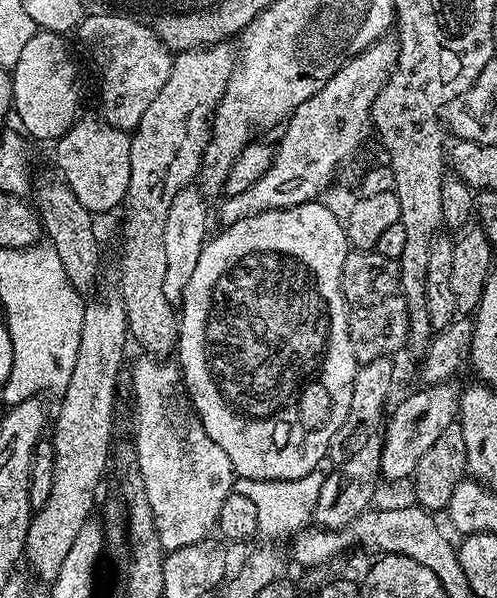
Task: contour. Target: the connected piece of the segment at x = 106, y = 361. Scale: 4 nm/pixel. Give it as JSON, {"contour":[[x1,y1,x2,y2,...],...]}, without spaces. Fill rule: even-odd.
{"contour":[[121,295,106,296,103,300,89,301,84,310,84,330,80,336,80,351,76,356,76,366,72,368,72,378,68,380,68,386,60,393,62,405,58,408,58,417,53,417,52,432,54,428,54,436,52,435,52,443,54,445,54,473,52,474,52,494,48,494,48,502,44,502,42,508,37,509,30,517,30,525,28,526,28,534,26,535,26,551,24,553,25,563,30,563,34,570,33,575,39,581,52,582,56,578,56,574,60,574,60,565,64,562,64,557,68,555,68,549,72,546,76,534,80,534,80,530,91,519,90,511,94,508,94,499,98,496,98,487,102,484,102,475,106,472,106,463,111,463,112,448,110,452,110,442,114,438,114,399,118,396,118,375,122,372,122,359,126,356,126,340,128,344,128,329,126,326,126,311,124,310,124,302]]}

